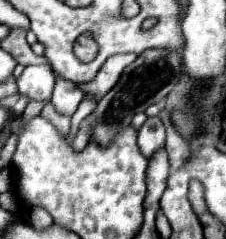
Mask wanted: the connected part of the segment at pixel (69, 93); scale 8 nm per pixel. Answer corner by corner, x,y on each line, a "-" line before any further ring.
58,79
50,103
54,105
54,109
60,115
72,117
76,113
76,109
78,109
78,105
80,105
82,99
84,99
84,93
80,91
80,87
76,83
66,81
66,79

